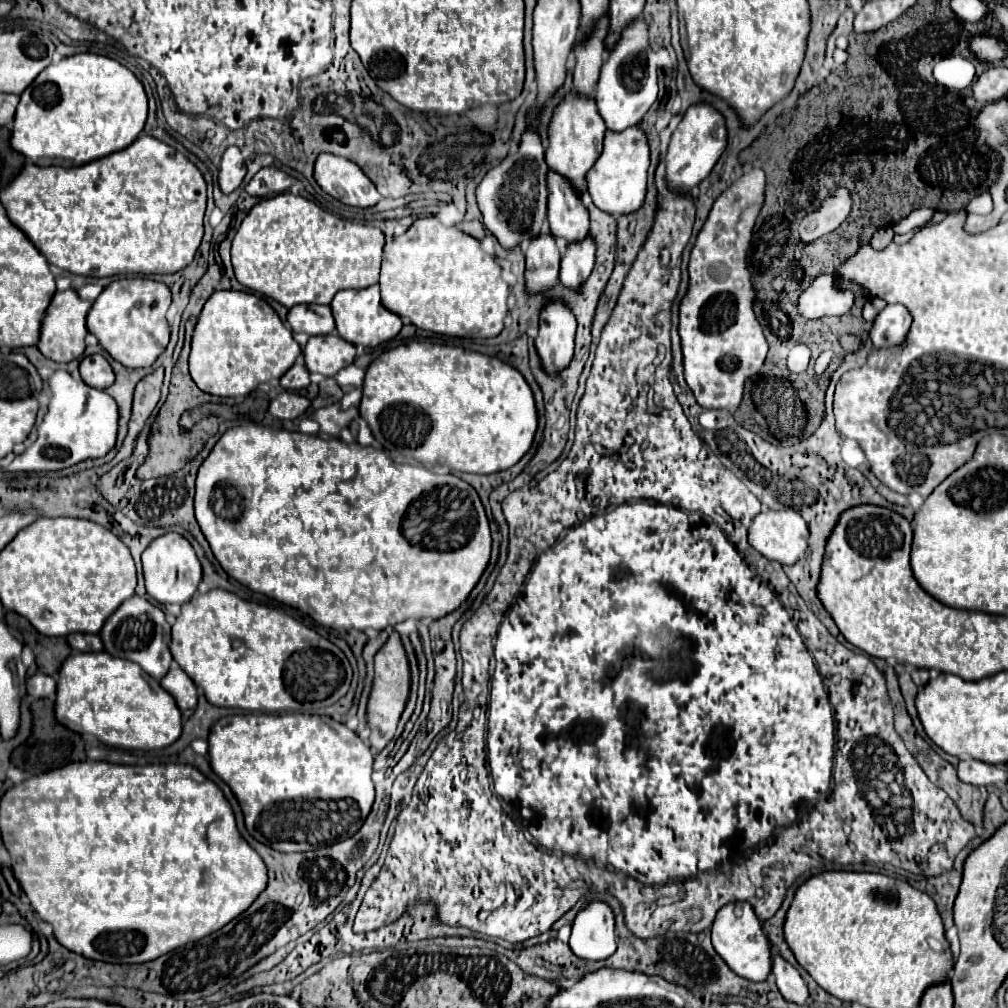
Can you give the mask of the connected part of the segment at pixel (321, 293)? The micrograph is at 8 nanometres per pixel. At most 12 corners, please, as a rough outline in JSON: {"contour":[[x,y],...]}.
{"contour":[[281,193],[233,239],[285,307],[379,281],[385,235]]}

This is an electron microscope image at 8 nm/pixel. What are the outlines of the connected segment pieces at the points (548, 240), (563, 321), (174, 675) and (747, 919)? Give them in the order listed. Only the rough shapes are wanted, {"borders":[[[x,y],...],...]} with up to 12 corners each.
{"borders":[[[551,233],[529,243],[527,289],[551,289],[561,261]],[[563,299],[539,315],[537,353],[545,371],[573,357],[577,321]],[[171,663],[161,685],[175,697],[179,709],[195,709],[197,687]],[[749,903],[725,905],[711,927],[729,969],[755,983],[773,947]]]}

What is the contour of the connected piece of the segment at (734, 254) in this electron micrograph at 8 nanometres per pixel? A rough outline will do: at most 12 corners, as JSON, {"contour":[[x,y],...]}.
{"contour":[[751,169],[717,197],[679,309],[685,381],[733,413],[767,339],[747,265]]}

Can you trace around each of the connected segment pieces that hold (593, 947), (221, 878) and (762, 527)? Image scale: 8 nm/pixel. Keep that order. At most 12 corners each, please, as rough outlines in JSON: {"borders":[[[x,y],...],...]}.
{"borders":[[[593,901],[573,921],[569,947],[603,961],[617,949],[611,907]],[[76,761],[1,835],[73,953],[153,961],[267,867],[193,765]],[[793,509],[763,511],[749,543],[769,561],[795,565],[809,527]]]}

